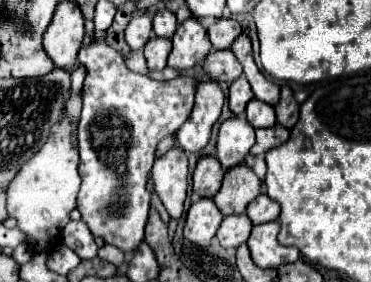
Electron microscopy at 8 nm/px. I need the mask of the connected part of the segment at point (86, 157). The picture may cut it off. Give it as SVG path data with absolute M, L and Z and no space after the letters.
M102 40L80 48L78 60L88 70L78 124L78 170L82 176L78 210L94 236L102 236L104 242L128 254L144 240L152 198L146 184L156 156L156 144L186 122L200 80L178 76L168 82L158 82L136 74L122 64L122 54Z

